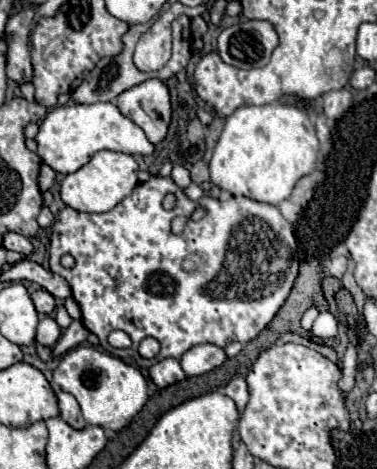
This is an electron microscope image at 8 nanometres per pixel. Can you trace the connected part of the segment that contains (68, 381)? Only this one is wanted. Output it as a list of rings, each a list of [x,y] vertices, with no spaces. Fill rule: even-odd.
[[[90,345],[70,349],[62,357],[58,369],[54,371],[54,383],[62,391],[76,397],[88,425],[100,425],[112,431],[120,431],[122,427],[126,427],[148,401],[146,379],[136,367],[126,365],[122,359]]]

